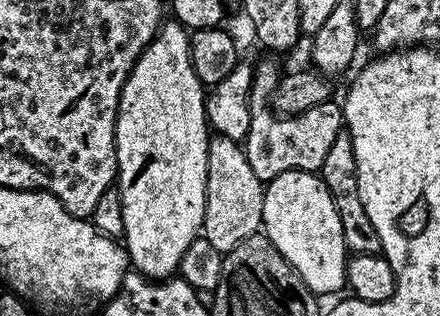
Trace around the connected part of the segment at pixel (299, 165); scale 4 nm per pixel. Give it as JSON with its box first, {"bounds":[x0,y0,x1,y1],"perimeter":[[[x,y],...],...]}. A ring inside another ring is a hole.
{"bounds":[242,60,344,181],"perimeter":[[[264,60],[254,68],[252,93],[250,94],[250,130],[242,141],[242,147],[254,174],[262,181],[278,178],[287,172],[319,173],[322,161],[334,143],[334,138],[344,128],[344,113],[335,99],[314,106],[297,116],[278,116],[272,111],[270,101],[281,73],[276,72],[272,60]]]}

